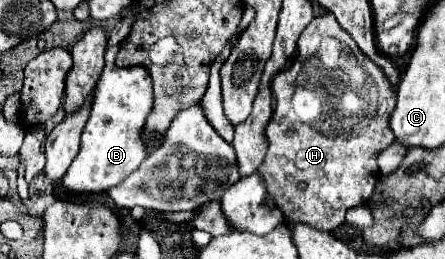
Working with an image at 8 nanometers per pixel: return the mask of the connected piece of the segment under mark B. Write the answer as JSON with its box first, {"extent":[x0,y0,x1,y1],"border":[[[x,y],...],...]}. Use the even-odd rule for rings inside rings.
{"extent":[63,45,153,193],"border":[[[119,45],[109,47],[105,53],[105,67],[103,75],[99,79],[99,87],[95,87],[95,95],[91,101],[91,113],[87,119],[87,125],[81,135],[81,149],[77,157],[73,159],[71,167],[67,169],[63,177],[63,187],[71,193],[101,193],[109,191],[111,187],[117,187],[123,183],[133,171],[139,169],[143,159],[147,157],[145,145],[141,141],[141,131],[145,125],[145,117],[149,115],[153,107],[153,89],[151,89],[151,75],[145,67],[117,67],[115,65],[115,55],[119,51]]]}

